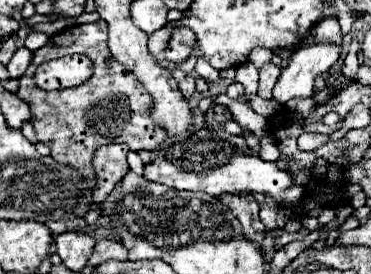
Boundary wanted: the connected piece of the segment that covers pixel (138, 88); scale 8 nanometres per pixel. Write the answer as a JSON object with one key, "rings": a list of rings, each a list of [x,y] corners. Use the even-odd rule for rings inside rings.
{"rings":[[[103,19],[87,25],[67,27],[65,31],[53,35],[45,47],[33,53],[33,61],[27,73],[19,79],[17,97],[31,105],[37,139],[51,149],[51,157],[63,165],[79,169],[79,175],[85,177],[89,185],[95,183],[91,157],[97,147],[109,143],[125,143],[133,151],[155,151],[159,143],[167,139],[165,129],[151,119],[151,95],[131,71],[127,71],[111,57],[107,47],[107,23]],[[72,54],[87,55],[95,65],[95,73],[85,85],[59,91],[43,91],[33,83],[37,65]]]}

